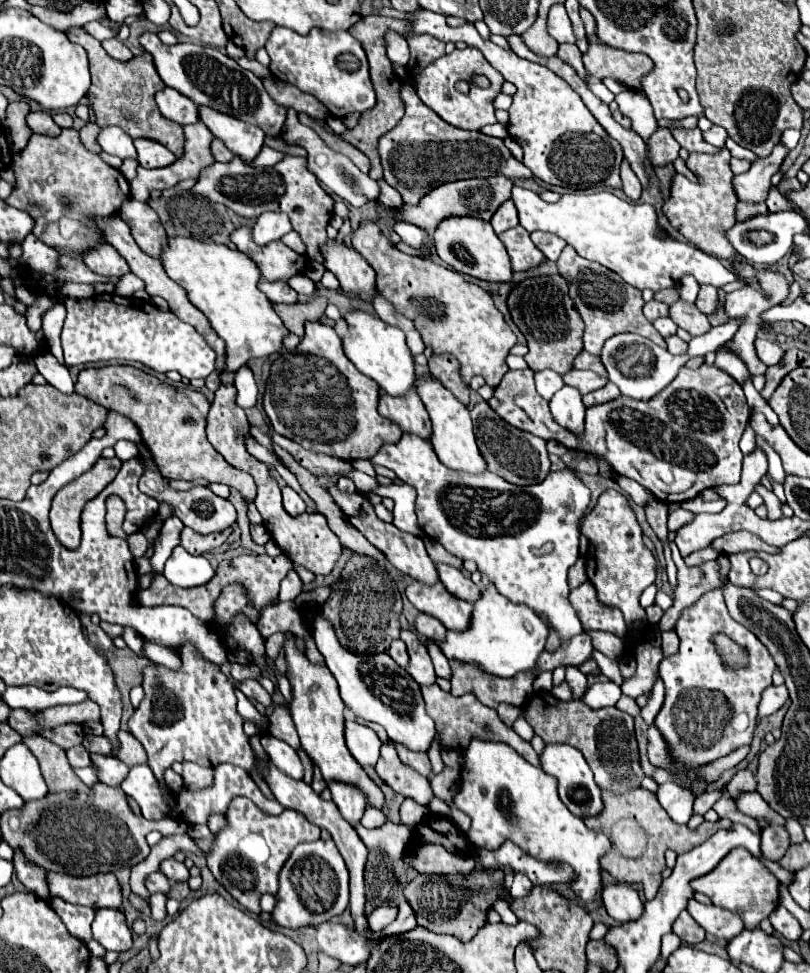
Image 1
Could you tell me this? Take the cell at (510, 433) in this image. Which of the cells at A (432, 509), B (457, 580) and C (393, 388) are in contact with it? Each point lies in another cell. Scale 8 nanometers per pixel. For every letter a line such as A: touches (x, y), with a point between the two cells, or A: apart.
A: touches (515, 483)
B: apart
C: apart

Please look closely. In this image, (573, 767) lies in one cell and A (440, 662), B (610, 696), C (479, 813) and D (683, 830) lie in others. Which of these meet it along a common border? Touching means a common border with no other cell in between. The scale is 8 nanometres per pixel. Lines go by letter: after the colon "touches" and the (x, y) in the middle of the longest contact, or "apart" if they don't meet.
A: apart
B: apart
C: touches (558, 794)
D: touches (604, 807)

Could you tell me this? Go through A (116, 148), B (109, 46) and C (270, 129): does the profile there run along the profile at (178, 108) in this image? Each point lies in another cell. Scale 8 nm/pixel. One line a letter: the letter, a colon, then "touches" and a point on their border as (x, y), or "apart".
A: apart
B: apart
C: touches (183, 94)

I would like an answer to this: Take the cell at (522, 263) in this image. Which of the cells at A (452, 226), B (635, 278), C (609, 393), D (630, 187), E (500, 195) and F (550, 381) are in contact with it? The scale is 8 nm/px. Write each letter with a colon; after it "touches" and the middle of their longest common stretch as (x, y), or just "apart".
A: touches (506, 251)
B: touches (524, 228)
C: apart
D: apart
E: apart
F: apart

